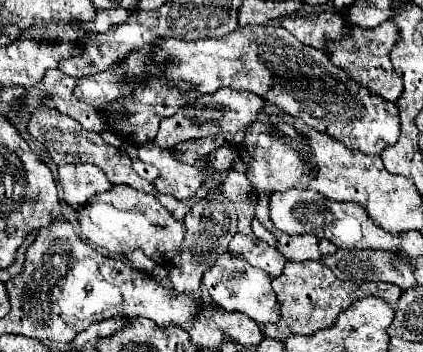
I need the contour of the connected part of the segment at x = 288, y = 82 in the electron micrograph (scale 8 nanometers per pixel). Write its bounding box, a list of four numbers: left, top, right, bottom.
[108,25,400,155]

